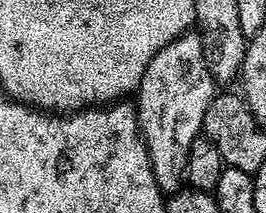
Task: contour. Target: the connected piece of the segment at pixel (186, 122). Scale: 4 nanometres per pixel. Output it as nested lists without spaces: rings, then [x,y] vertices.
[[[184,33],[163,47],[146,68],[137,89],[139,130],[147,143],[151,175],[163,194],[184,187],[191,144],[202,133],[205,110],[209,110],[209,102],[217,94],[217,80],[210,61],[207,62],[203,42],[193,33]]]

